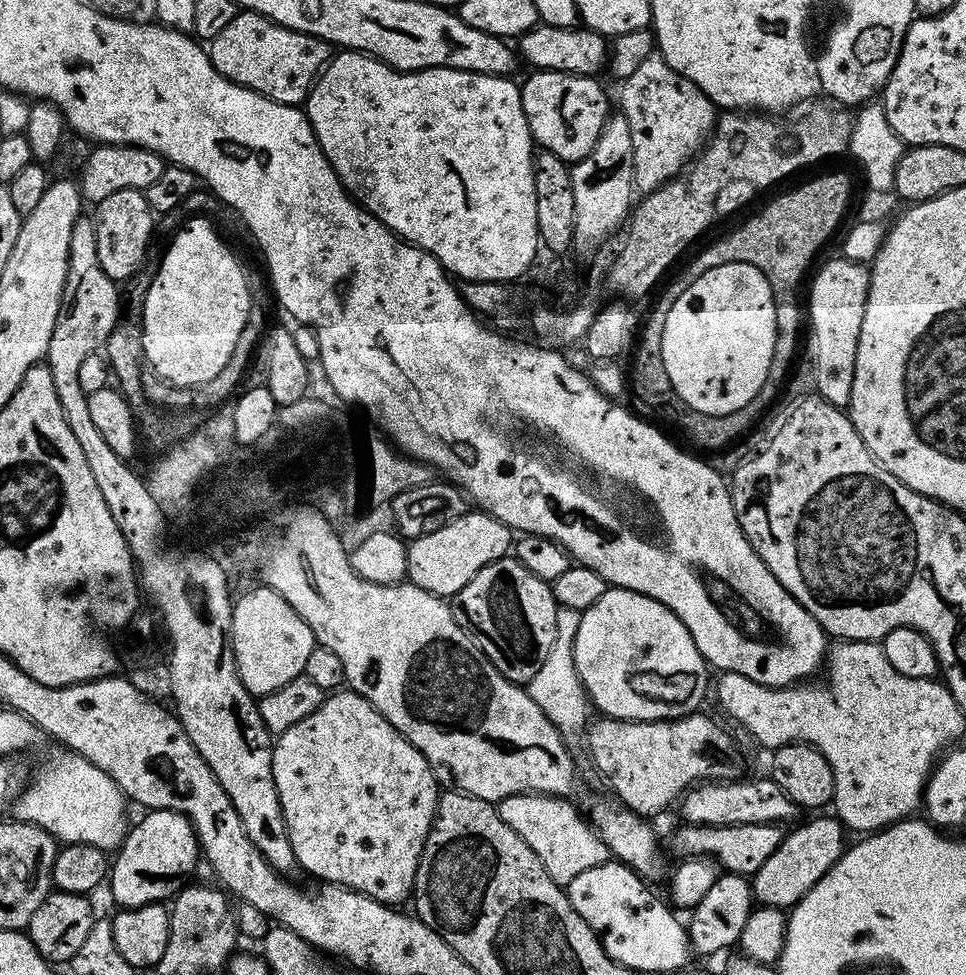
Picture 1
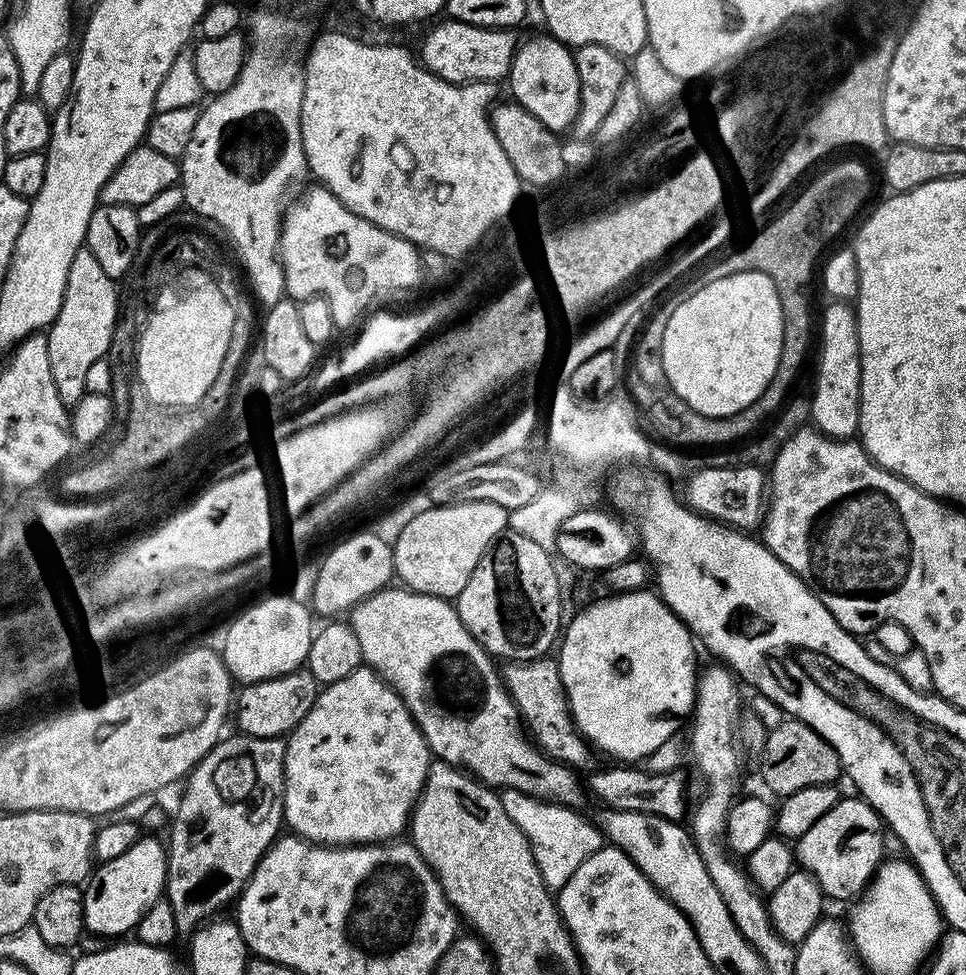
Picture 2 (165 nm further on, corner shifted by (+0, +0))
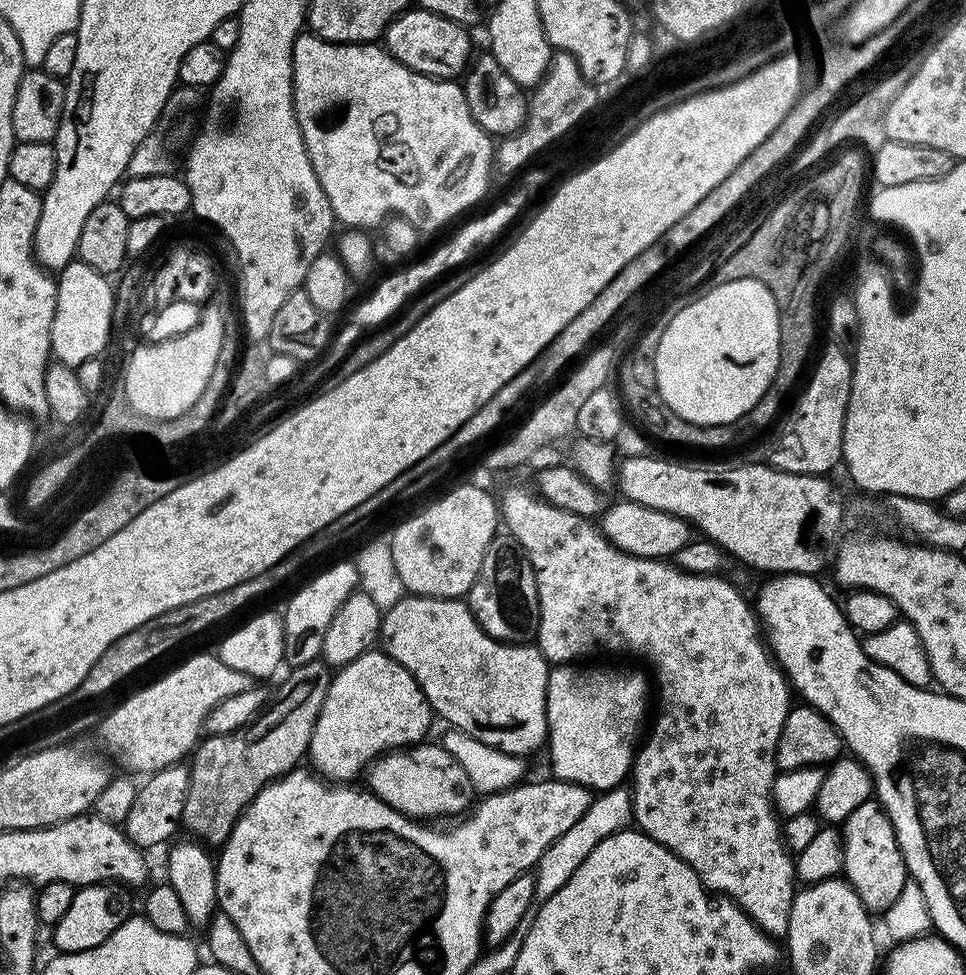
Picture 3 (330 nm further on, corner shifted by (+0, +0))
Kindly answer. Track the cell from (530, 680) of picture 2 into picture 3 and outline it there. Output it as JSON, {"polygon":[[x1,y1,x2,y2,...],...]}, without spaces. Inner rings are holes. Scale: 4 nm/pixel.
{"polygon":[[405,594,400,601,383,613,380,622,379,643,382,651,394,662,398,662,418,682,418,686,426,694,428,704,437,717,445,720,445,725,462,730,470,734,470,738,478,738,478,742,486,742,486,746,494,746,494,750,502,750,511,756,528,758,531,752,536,752,545,747,548,739,548,715,546,714,546,690,548,689,548,673,550,665,540,649,532,644,504,644,501,640,495,640,474,618,472,609,463,599,445,600,438,597,418,596]]}

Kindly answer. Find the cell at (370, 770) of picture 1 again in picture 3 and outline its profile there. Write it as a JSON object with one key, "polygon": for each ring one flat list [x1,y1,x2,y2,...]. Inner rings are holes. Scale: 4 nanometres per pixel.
{"polygon":[[369,650,361,654,360,657,355,658,354,661,348,665,341,667,339,671,333,675,332,684,328,687,328,693,326,694,326,702,322,702,322,710,318,714,318,722,314,726,314,734,312,735,312,741,308,747,308,756,310,761,312,760,311,767,315,769,319,775,327,778,332,782,352,782,356,775,363,773,367,769,368,765,372,761,376,760,379,756,384,755,385,752,395,752,401,748,407,748,413,744,419,744,425,739,424,736,428,732,428,727,431,726,432,720,434,721,434,713,432,708,428,704,426,694,418,686,416,679,409,674,403,666,398,662,394,662,389,658,382,650]]}

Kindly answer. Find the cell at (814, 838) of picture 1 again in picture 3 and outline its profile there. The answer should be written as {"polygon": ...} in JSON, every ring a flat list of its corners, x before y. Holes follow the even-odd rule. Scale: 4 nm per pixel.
{"polygon":[[873,798,862,802,850,818,842,825,842,847,844,849,843,879,856,891,858,898,872,914,883,914,898,894,902,894,902,886,909,880,908,867,904,864,904,855,898,846,898,838,894,834,894,826,884,813,879,800]]}

